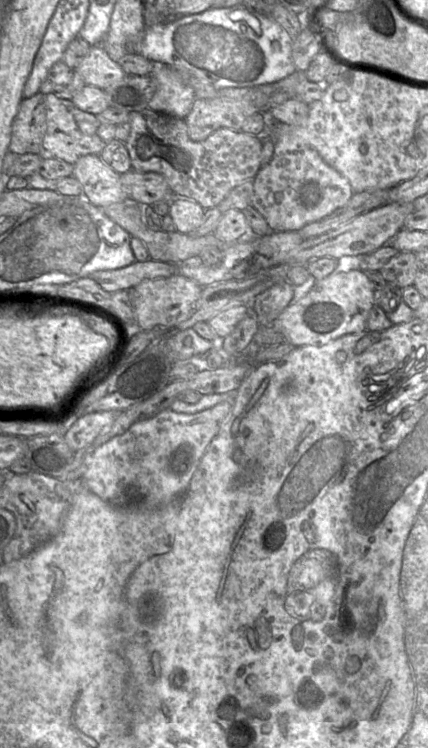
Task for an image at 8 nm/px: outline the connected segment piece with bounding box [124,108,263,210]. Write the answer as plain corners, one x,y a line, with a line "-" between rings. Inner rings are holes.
150,108
129,112
130,133
124,142
130,156
132,169
136,172
161,174
175,197
186,197
199,203
205,210
218,207
231,190
247,180
253,180
261,169
263,140
260,136
229,128
220,128
205,140
195,142
188,135
184,119
156,112

